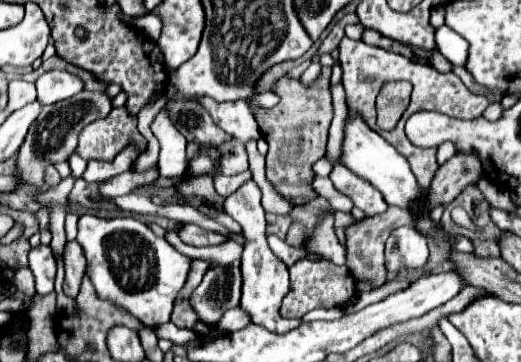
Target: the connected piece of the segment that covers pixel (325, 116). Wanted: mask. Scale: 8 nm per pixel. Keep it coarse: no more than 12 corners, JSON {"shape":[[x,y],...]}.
{"shape":[[331,68],[309,88],[281,78],[255,114],[267,178],[305,204],[333,118]]}

